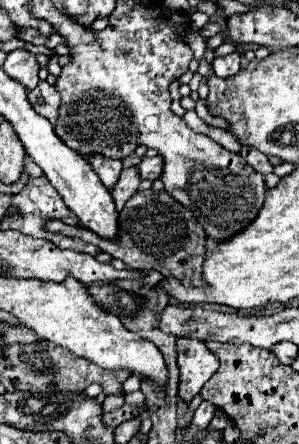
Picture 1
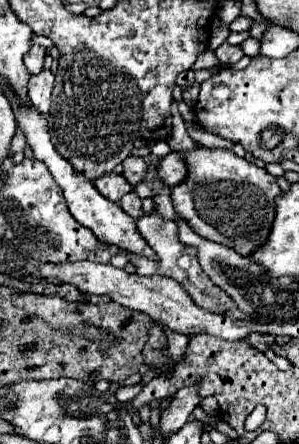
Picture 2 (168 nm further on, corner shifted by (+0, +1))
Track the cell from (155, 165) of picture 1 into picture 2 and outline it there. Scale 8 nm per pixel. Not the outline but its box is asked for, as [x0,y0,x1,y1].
[160,153,188,187]

